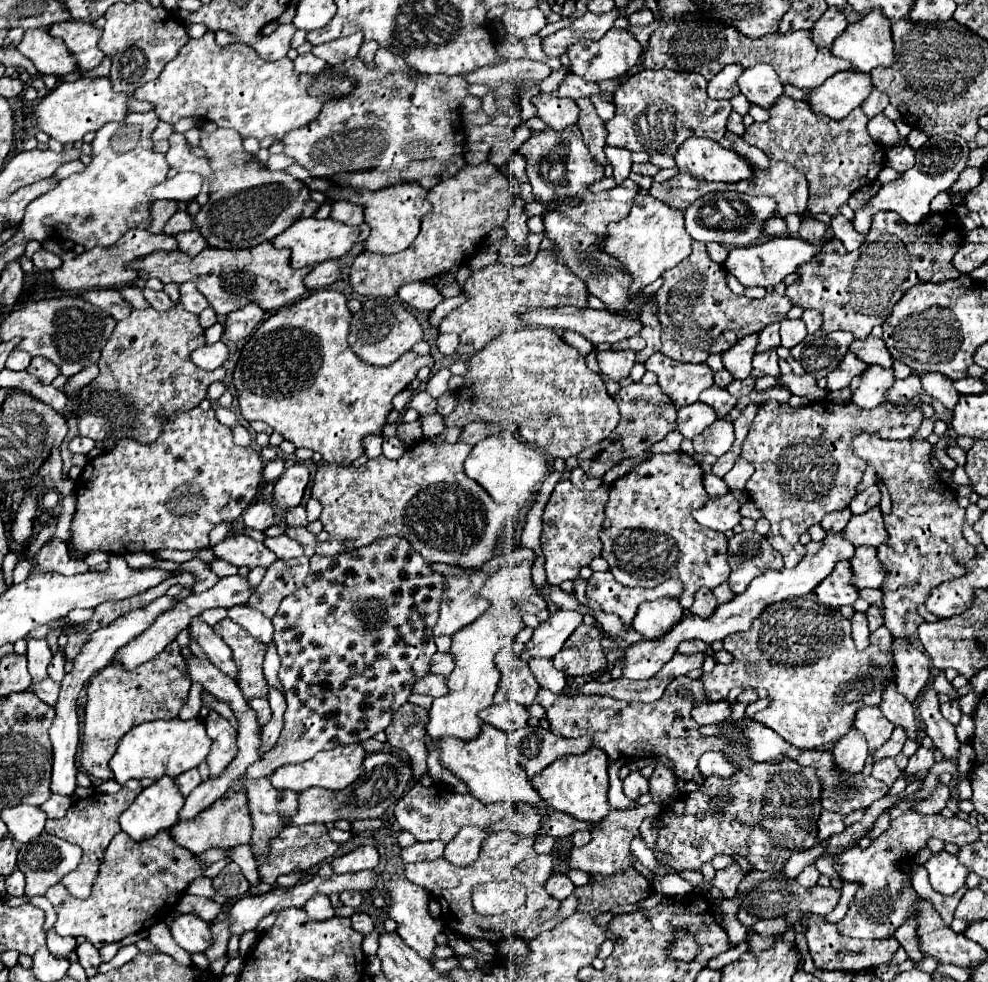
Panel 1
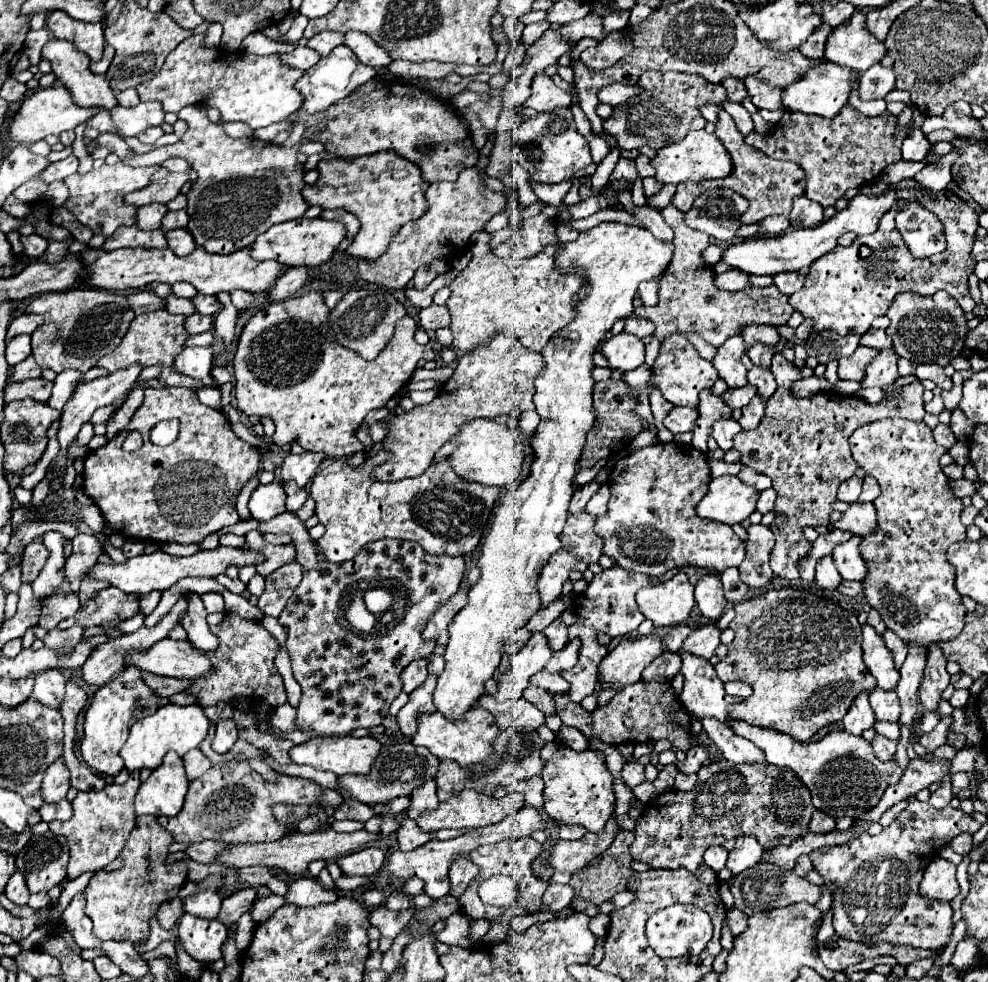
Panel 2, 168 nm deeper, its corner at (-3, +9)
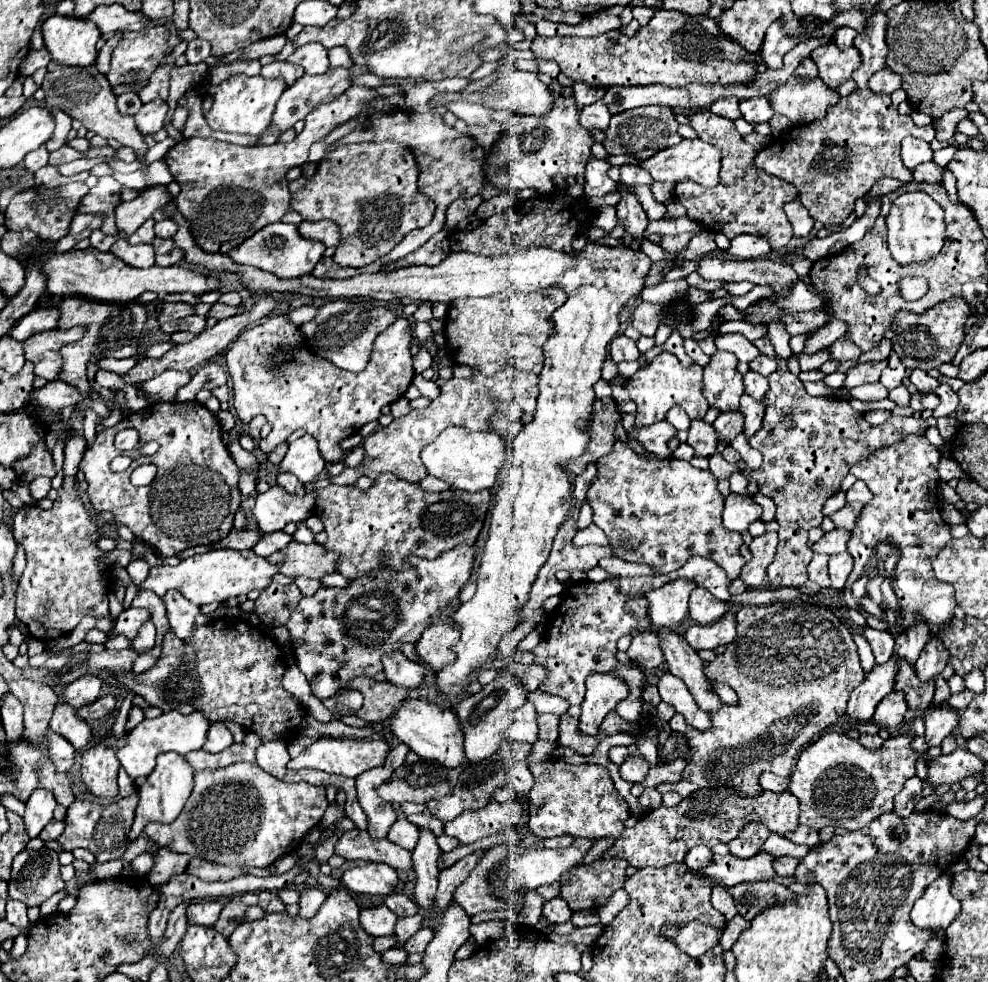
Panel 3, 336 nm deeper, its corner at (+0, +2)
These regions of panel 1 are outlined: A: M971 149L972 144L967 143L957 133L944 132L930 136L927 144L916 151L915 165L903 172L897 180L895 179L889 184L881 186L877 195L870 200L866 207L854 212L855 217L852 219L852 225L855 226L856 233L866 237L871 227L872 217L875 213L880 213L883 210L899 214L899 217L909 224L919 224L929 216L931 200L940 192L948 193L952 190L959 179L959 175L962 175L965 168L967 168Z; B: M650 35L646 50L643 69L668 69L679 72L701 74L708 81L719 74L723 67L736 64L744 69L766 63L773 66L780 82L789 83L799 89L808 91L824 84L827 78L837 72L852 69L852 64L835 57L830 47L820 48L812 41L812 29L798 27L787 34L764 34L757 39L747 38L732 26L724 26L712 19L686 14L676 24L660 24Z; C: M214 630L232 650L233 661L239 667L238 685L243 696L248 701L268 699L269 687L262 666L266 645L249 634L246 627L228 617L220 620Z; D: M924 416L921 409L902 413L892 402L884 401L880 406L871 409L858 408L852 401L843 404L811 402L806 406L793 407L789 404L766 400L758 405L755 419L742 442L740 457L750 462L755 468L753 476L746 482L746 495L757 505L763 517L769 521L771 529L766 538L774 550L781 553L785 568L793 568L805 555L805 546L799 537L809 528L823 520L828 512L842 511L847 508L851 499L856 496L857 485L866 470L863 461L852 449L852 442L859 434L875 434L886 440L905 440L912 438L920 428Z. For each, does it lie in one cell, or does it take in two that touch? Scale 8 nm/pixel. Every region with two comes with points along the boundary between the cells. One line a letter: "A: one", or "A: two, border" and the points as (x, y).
A: one
B: one
C: one
D: one

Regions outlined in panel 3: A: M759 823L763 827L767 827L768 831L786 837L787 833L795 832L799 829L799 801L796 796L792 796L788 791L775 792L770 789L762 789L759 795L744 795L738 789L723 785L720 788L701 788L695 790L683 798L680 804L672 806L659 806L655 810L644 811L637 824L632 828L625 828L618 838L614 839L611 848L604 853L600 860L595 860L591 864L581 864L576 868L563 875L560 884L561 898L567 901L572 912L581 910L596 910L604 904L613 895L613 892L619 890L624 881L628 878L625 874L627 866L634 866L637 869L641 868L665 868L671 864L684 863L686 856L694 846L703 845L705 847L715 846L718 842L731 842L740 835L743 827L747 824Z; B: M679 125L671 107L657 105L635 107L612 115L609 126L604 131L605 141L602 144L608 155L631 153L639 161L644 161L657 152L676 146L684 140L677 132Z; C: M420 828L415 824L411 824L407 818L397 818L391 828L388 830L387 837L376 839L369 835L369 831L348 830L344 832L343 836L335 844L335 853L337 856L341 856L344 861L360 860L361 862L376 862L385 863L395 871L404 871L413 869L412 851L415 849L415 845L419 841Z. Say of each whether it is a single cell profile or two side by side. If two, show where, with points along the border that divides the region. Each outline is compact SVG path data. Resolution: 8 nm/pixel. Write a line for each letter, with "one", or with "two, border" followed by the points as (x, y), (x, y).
A: two, border (603, 857), (617, 856), (623, 858), (628, 864)
B: one
C: two, border (385, 837), (398, 845), (411, 851)

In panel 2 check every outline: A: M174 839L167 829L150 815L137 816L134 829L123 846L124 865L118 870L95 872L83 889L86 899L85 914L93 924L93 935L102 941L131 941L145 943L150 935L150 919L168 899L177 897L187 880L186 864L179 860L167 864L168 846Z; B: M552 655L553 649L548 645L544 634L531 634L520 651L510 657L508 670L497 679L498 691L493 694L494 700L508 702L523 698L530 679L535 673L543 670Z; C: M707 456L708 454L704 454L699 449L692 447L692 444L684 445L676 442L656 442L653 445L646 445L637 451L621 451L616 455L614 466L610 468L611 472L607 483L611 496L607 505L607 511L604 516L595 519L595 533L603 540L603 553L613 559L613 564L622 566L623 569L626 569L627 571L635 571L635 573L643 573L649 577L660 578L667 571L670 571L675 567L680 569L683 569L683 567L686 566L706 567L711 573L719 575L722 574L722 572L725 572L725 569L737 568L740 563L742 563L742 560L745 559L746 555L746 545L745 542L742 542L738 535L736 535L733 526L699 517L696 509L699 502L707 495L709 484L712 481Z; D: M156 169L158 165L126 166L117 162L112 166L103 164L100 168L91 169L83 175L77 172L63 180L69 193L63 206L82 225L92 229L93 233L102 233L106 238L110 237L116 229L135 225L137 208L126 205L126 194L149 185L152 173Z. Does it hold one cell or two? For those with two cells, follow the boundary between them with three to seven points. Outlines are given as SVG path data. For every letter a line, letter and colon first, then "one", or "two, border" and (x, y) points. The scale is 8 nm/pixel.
A: one
B: one
C: one
D: one

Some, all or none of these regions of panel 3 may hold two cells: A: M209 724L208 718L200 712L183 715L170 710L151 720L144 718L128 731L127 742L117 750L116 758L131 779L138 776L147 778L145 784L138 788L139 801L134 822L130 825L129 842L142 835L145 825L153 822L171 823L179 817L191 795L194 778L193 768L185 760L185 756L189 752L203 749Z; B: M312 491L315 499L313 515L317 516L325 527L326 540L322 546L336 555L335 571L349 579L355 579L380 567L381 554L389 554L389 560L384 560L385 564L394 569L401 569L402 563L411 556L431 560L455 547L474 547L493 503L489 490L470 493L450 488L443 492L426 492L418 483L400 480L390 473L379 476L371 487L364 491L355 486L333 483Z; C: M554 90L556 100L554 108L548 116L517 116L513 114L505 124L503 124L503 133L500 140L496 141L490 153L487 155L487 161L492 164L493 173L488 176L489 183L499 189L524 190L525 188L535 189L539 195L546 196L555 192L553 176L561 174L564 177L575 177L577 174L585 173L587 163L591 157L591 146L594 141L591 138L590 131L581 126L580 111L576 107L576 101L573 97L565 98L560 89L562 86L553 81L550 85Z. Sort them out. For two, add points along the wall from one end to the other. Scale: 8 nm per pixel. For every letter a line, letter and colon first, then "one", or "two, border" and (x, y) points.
A: two, border (184, 757), (175, 751), (161, 753), (155, 759), (155, 765), (146, 777)
B: one
C: one

